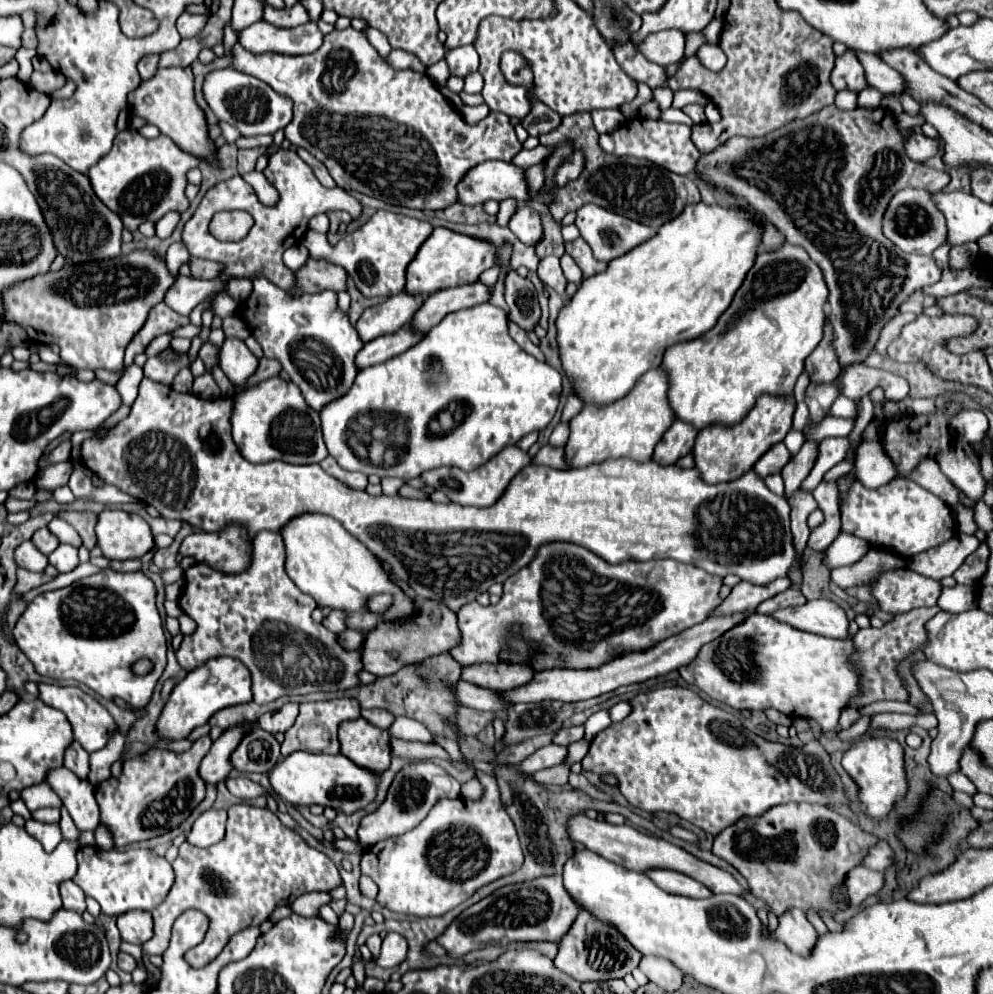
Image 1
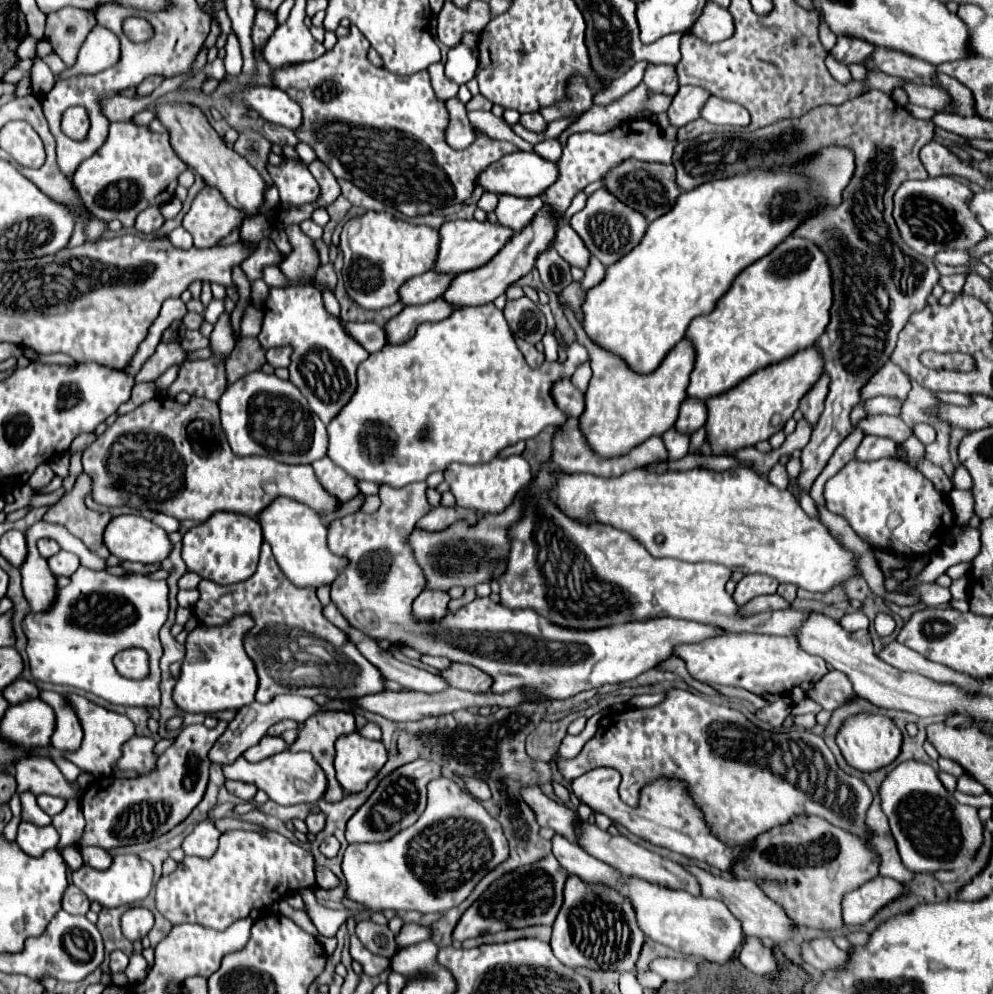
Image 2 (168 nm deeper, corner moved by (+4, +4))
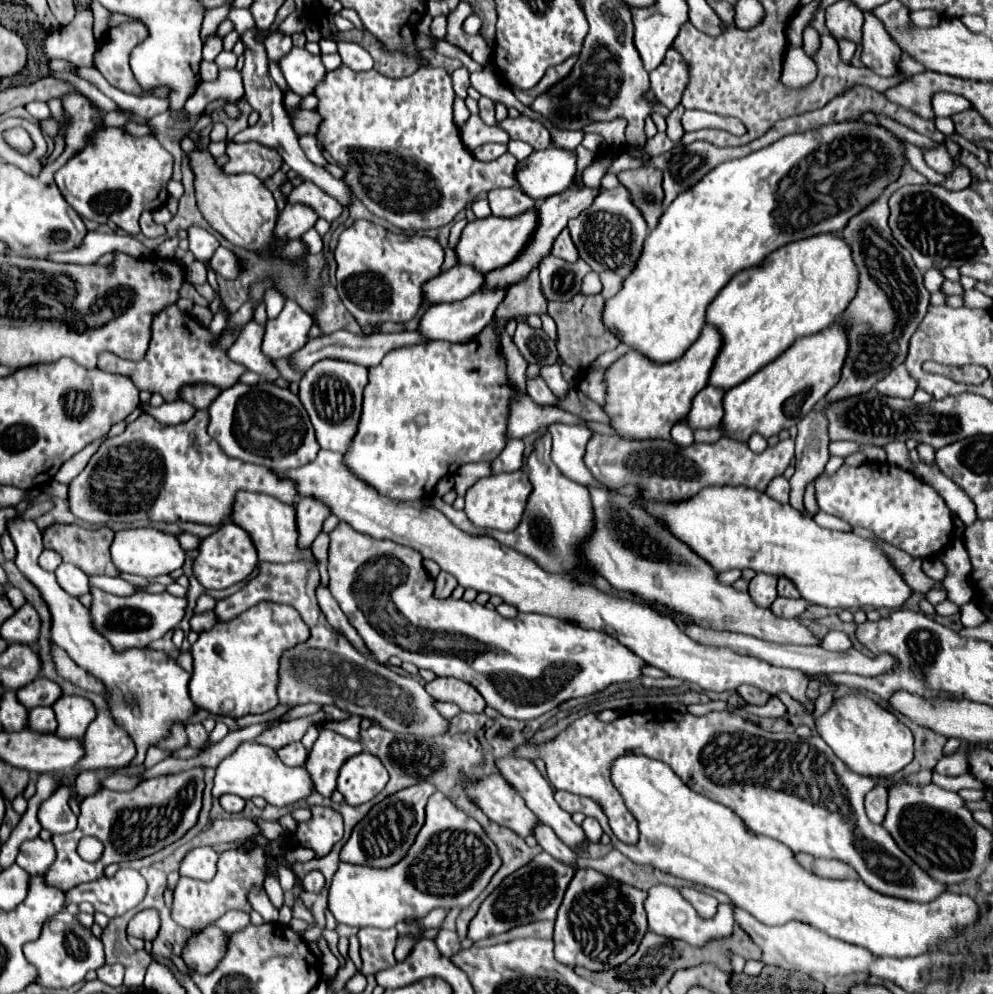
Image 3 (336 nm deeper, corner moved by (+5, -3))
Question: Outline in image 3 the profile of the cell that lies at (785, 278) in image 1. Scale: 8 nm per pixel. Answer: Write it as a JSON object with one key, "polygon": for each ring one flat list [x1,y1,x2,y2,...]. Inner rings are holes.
{"polygon":[[817,234,813,238,789,242,783,248,771,252,761,264,737,272,709,306,711,312,707,310,707,322,713,322,723,336,723,348,711,370,709,384,729,390,781,356,797,338,821,332,831,326,857,294,857,284,859,272,853,262,851,248,845,244,845,240,841,240,841,236,835,234]]}

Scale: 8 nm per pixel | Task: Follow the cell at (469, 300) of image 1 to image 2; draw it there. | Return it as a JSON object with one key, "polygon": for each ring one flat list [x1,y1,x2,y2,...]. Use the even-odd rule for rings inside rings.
{"polygon":[[542,207,538,211,538,215,534,217,534,221,518,235,514,235,508,245,504,245,504,249,492,259,488,261,486,265,474,269,474,271,466,271,466,273,460,273,456,275,448,289,444,291,442,299,450,301,450,305,458,305,458,307,470,307,470,305,484,305,484,303,492,303,496,297,500,297,508,283,514,283,518,281,520,277,524,277,532,267,534,267,534,261,538,257,540,251,546,249,546,245,554,239,554,233,556,233,556,227,558,227,558,219,552,217,548,213,546,207]]}

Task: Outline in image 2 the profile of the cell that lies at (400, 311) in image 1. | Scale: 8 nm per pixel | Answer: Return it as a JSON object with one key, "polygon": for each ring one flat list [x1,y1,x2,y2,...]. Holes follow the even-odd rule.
{"polygon":[[422,273,406,281,400,289,400,303,410,307,410,305,422,305,426,301,438,299,444,291,446,285,452,281,454,275,442,275,442,273]]}

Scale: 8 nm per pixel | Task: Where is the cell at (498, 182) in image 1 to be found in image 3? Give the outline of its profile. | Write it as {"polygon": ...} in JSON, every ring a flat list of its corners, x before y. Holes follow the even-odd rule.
{"polygon":[[549,146,533,152,517,166,517,182,533,200,549,198,567,190,577,176,577,154,571,150]]}

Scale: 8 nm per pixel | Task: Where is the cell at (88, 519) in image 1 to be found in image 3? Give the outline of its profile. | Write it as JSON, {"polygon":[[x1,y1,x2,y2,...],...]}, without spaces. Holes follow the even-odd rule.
{"polygon":[[53,524,43,532,43,544,47,550,55,550,57,554,61,554,63,562,75,564,89,576,119,576,109,554,111,542,113,542,113,530,109,528,87,530,75,524]]}

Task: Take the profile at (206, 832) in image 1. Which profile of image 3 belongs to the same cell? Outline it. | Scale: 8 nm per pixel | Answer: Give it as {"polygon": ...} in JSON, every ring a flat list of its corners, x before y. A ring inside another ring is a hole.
{"polygon":[[209,846,195,848,183,858,183,862,179,866,179,876,189,876,193,880,209,882,217,874,217,860,219,860,219,856,215,854,213,848,209,848]]}

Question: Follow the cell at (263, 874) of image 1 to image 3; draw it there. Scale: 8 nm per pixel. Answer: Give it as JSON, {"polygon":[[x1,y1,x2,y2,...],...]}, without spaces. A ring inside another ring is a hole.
{"polygon":[[243,848,227,850,219,856,219,870,217,876,211,882,199,882,191,878,181,878,175,892,173,892,173,908,171,916,173,920,187,928,187,930,203,930,209,924,213,924,217,918,221,918,227,910,243,910,251,912,251,906,247,902,247,892,253,884,263,882,265,870,271,870,277,874,277,862,273,860,267,864,267,856,263,854,263,848,255,848,253,852,245,852]]}

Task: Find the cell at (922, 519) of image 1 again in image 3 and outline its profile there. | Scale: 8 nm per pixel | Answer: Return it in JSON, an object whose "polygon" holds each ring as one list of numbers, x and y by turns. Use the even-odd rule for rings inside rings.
{"polygon":[[865,462,857,468,845,464,831,476,821,474,815,478,815,498,823,512,867,528,915,558,935,556,953,538,953,518,945,500,933,486,895,464]]}

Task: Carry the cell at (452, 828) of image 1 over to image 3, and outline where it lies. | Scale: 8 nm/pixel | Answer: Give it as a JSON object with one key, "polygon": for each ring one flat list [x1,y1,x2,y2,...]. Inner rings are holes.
{"polygon":[[435,792,427,804,425,826,421,828,415,844,399,864,385,870,345,864,345,862,339,864,339,870,335,872,329,888,329,912,335,916,339,924,347,924,355,928,365,928,365,926,393,928,399,920,405,920,411,916,423,918,433,908,439,908,439,906,441,908,469,906,485,890,485,886,491,882,499,866,501,866,501,860,497,856,497,848,487,838,485,830,465,812,455,808,455,804,449,798,445,798,441,792]]}

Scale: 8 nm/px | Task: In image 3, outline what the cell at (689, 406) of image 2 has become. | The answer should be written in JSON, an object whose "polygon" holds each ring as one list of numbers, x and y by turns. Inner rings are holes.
{"polygon":[[703,388,691,406,691,412,687,414,687,422,693,430,697,428,715,428,721,422,723,416,723,398,725,392,721,392,721,388]]}

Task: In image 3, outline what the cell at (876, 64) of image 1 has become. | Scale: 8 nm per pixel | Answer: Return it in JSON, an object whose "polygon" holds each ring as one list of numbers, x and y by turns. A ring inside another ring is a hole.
{"polygon":[[939,92,933,96,933,110,935,116,953,116,957,112,973,108,971,102,959,94,949,94,949,92]]}

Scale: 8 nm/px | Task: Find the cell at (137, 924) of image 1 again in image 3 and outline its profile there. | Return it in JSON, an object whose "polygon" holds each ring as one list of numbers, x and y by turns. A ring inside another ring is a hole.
{"polygon":[[143,910,135,914,127,928,129,936,137,936,149,942,157,936,157,932,159,932,159,912,157,910]]}

